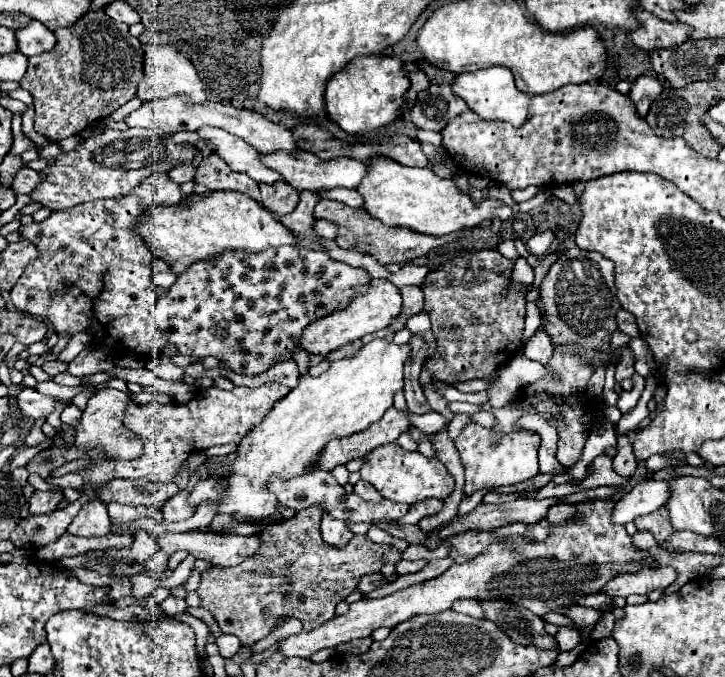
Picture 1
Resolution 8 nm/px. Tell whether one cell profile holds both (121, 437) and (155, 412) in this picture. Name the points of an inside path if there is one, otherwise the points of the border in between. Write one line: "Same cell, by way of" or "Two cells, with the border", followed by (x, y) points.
Two cells, with the border (86, 451), (96, 448), (111, 458), (123, 460), (141, 457), (141, 452), (143, 452), (141, 439), (137, 438), (122, 423), (125, 408), (131, 401)

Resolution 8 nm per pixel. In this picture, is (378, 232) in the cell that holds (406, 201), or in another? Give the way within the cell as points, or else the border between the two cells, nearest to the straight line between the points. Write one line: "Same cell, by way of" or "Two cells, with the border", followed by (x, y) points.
Two cells, with the border (362, 208), (374, 219), (386, 225), (406, 226), (421, 234), (440, 236), (455, 234), (455, 232), (463, 230), (469, 232)

